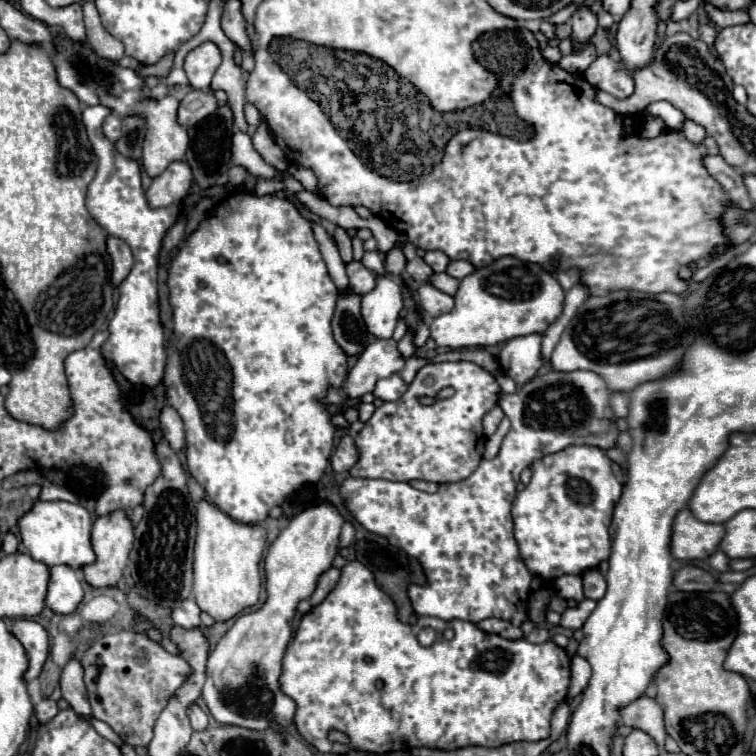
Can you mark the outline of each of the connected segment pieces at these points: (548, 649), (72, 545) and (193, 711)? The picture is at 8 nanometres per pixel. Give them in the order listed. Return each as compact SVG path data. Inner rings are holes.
M358 560L348 562L342 568L342 576L336 584L336 588L324 598L324 602L320 602L318 606L314 606L308 614L304 614L304 618L300 620L298 632L294 634L290 646L286 648L284 660L282 660L282 676L280 676L280 688L282 692L286 692L286 696L290 696L296 702L296 714L294 714L294 724L300 732L300 736L312 744L318 752L332 752L332 754L348 754L350 750L362 750L362 752L370 752L370 754L386 754L386 752L396 752L396 750L408 750L408 748L418 748L418 746L430 746L430 748L438 748L438 750L456 750L456 748L464 748L464 746L484 746L484 748L498 748L502 744L510 744L510 742L536 742L536 740L544 740L550 734L550 718L552 712L556 710L558 704L562 704L566 700L566 692L570 686L570 656L564 652L564 648L556 646L552 640L542 642L542 644L532 644L528 640L506 640L498 634L488 634L482 632L476 624L472 622L464 622L464 620L450 620L444 622L440 618L420 618L416 626L408 626L402 624L396 616L396 606L392 602L392 598L382 592L374 580L374 574ZM430 626L438 632L438 638L432 646L424 648L418 644L416 636L418 632ZM452 628L454 630L454 638L446 640L444 638L444 630ZM358 678L376 678L380 680L378 688L370 690L368 686L364 686ZM334 732L342 732L346 734L346 740L338 740L332 738Z
M64 500L34 502L34 506L18 520L18 528L20 540L28 554L46 566L66 564L70 568L82 568L84 564L92 564L96 560L90 546L92 516L80 504L70 504Z
M194 704L194 708L190 708L190 724L194 730L204 730L208 726L210 718L206 712L202 712L202 708L198 704Z

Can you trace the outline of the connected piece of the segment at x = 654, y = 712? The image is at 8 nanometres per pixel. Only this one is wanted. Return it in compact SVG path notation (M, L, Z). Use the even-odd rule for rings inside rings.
M644 694L638 700L622 706L618 712L624 726L646 732L648 736L654 738L654 742L660 748L664 748L666 730L664 730L664 720L662 720L662 708L654 698Z

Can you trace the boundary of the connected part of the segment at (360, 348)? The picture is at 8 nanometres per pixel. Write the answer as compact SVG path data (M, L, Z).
M352 288L338 294L336 310L332 316L332 334L336 344L346 356L360 356L368 344L364 332L364 320L360 314L362 296Z

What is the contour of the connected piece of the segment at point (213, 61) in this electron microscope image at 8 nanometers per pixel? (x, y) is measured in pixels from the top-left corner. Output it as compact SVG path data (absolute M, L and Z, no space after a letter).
M202 42L184 58L184 72L194 90L208 90L214 72L222 64L222 54L214 42Z

